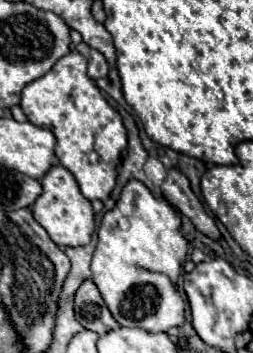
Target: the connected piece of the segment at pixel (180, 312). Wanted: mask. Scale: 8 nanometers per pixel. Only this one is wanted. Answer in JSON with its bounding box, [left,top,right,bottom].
[90,179,188,333]

